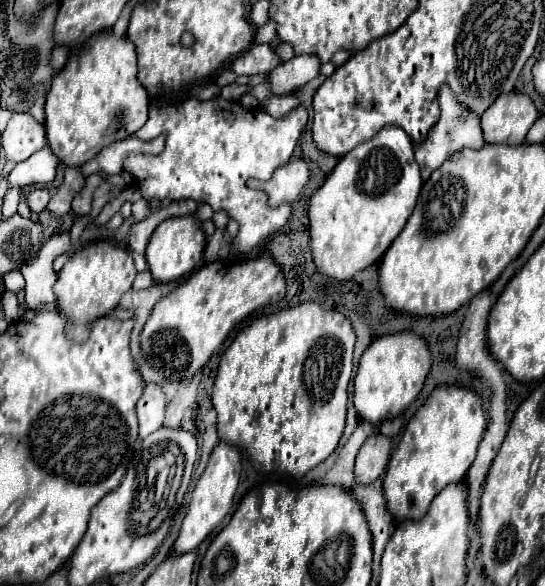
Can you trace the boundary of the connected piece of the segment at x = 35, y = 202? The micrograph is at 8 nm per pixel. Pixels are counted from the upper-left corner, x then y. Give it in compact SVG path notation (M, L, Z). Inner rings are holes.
M36 187L36 189L30 189L30 191L26 193L26 203L28 203L28 207L30 207L34 213L44 211L46 205L48 205L48 201L50 201L50 193L48 193L48 189Z

